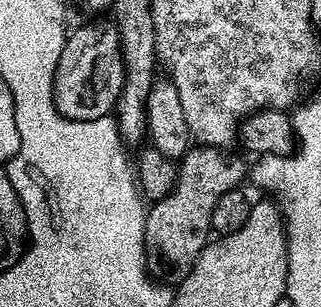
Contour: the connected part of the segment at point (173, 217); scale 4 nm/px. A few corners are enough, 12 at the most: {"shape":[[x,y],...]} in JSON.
{"shape":[[226,148],[187,150],[147,209],[146,249],[185,278],[211,241],[212,208],[247,181]]}

